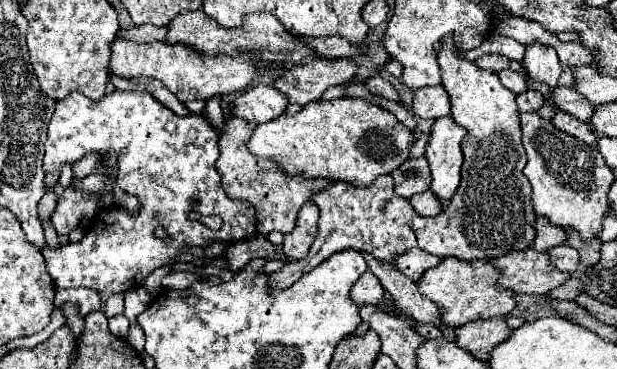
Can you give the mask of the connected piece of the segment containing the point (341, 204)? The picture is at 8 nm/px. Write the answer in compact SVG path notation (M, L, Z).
M450 35L442 39L442 49L438 51L438 65L442 71L442 87L450 95L452 103L452 117L458 125L462 125L468 133L462 139L462 153L464 153L464 165L462 165L462 181L456 189L454 197L450 199L448 207L442 209L436 217L422 217L414 213L408 199L394 195L394 183L390 175L380 175L372 185L358 187L348 185L346 181L334 181L324 191L316 193L312 201L320 207L320 223L318 223L318 237L314 239L308 255L300 261L290 261L280 271L272 273L268 279L268 285L272 289L286 289L294 285L304 273L312 271L318 263L328 259L334 251L342 249L358 249L372 253L376 259L392 261L392 255L404 253L412 247L420 247L426 253L438 255L438 257L456 257L464 261L474 259L492 259L500 257L508 251L522 251L532 247L534 241L534 209L532 209L532 197L530 197L530 181L522 173L526 165L526 153L522 147L522 133L520 133L520 117L516 107L516 95L508 91L500 81L498 75L492 71L484 71L476 67L474 63L466 61L454 47L454 41Z

